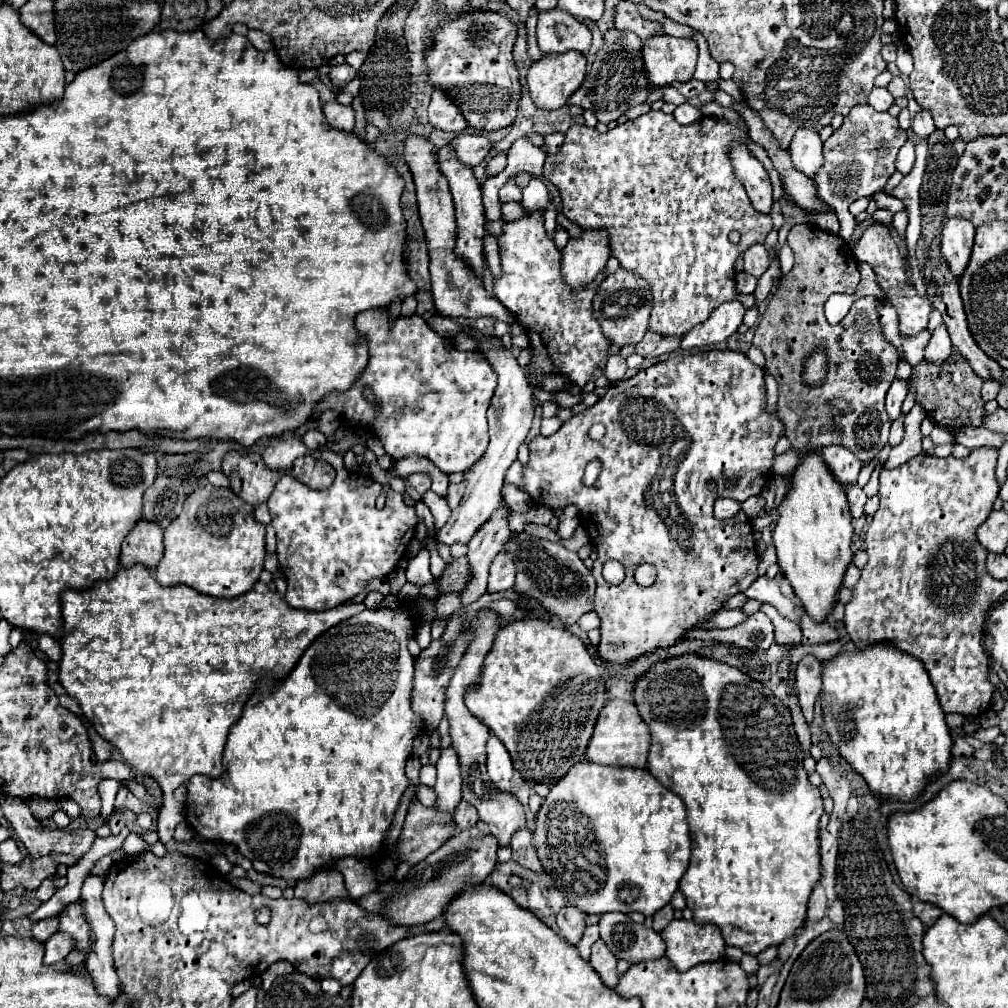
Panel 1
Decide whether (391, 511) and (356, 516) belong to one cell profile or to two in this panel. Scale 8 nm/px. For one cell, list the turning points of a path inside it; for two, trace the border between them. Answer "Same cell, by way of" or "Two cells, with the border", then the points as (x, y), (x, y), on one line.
Same cell, by way of (372, 514)

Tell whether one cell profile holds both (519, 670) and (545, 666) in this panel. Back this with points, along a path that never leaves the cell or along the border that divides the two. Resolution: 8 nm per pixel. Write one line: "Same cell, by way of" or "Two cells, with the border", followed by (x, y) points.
Same cell, by way of (533, 667)

